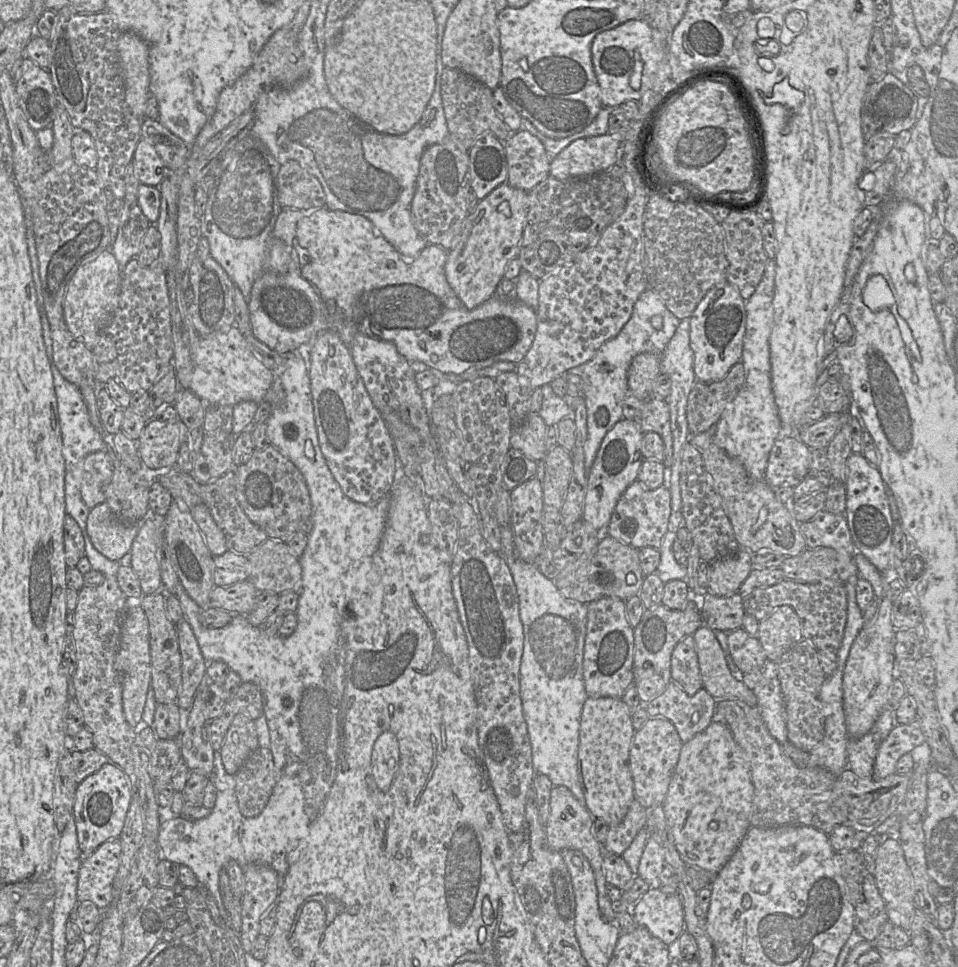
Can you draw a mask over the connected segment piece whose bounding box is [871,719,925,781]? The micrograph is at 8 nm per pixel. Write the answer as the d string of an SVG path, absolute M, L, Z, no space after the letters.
M919 721L896 725L881 743L874 762L872 779L879 781L896 773L899 758L925 743Z

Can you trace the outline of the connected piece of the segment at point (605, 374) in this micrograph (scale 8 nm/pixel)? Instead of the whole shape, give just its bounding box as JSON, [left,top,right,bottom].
[566,288,680,475]

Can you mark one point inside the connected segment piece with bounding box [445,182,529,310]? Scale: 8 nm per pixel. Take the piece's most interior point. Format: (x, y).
(490, 238)

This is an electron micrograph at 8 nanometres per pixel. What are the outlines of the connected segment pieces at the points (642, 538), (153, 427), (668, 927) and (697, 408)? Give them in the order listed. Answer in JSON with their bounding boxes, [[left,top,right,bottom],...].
[[605,480,671,550],[137,419,188,469],[630,887,685,945],[686,361,745,436]]

